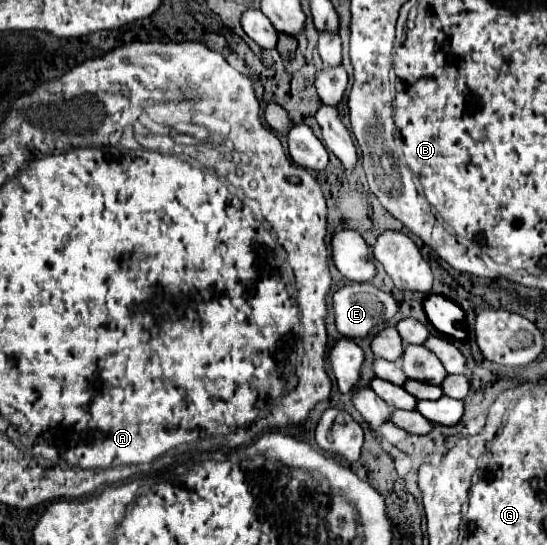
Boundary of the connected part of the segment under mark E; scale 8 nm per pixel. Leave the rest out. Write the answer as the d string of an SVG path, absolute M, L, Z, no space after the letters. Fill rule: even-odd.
M352 283L352 285L344 285L340 291L336 291L332 295L332 305L334 305L334 317L336 317L336 329L342 337L348 339L364 339L368 337L368 333L384 323L388 323L390 319L394 319L394 315L398 313L398 303L390 293L384 293L380 289L376 289L372 283Z

